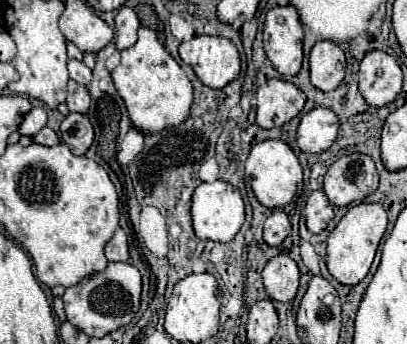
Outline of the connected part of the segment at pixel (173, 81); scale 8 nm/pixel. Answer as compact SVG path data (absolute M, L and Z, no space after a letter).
M142 26L138 30L138 42L122 52L122 62L114 68L112 80L116 92L126 104L132 126L144 134L158 134L170 124L178 126L190 114L192 84L178 62L158 42L156 32L150 28Z

